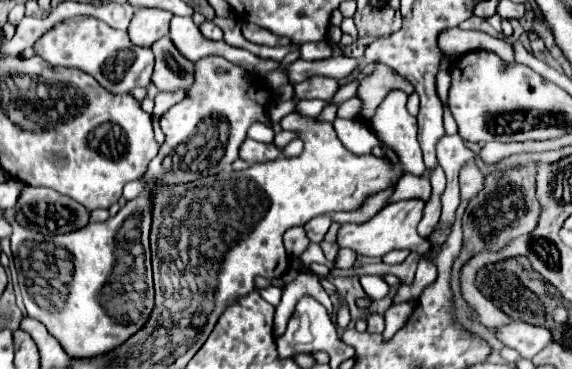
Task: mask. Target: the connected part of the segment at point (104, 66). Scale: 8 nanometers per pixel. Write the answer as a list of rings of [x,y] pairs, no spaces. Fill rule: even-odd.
[[[82,18],[82,20],[66,20],[58,22],[52,30],[42,34],[36,44],[22,52],[22,58],[40,56],[52,66],[64,68],[78,68],[92,78],[98,80],[112,94],[132,92],[136,86],[148,86],[152,68],[154,68],[154,54],[148,48],[138,48],[130,42],[128,34],[122,30],[110,28],[106,22],[98,18]]]

